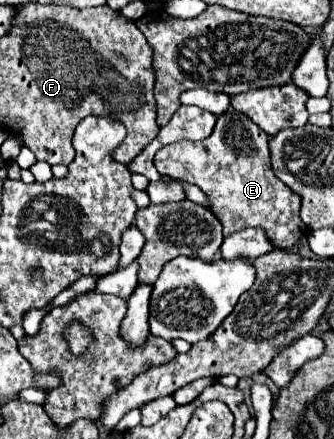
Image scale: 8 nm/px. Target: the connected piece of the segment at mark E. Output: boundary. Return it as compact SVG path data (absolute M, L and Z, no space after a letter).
M227 109L217 117L211 137L197 143L177 141L165 145L155 155L155 169L175 181L197 185L209 197L225 235L245 227L263 227L275 247L287 249L307 233L307 227L299 217L301 197L279 181L271 169L267 143L269 135L253 125L251 119Z

